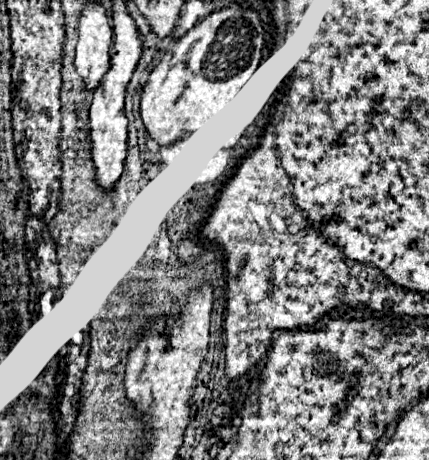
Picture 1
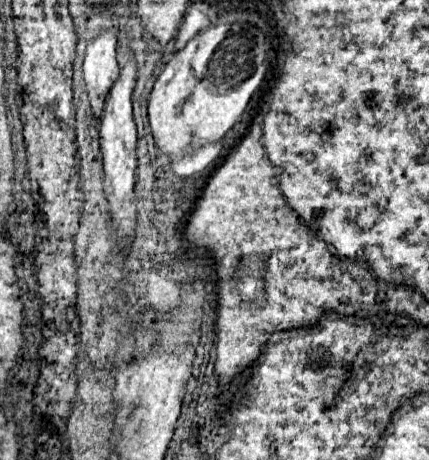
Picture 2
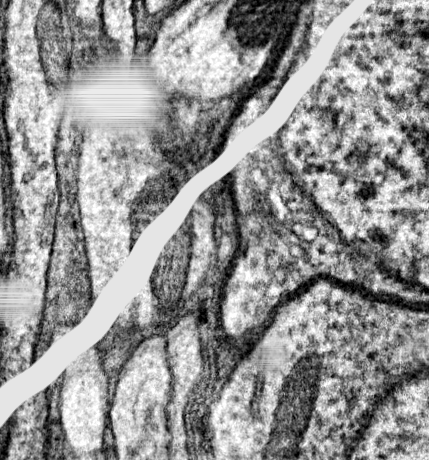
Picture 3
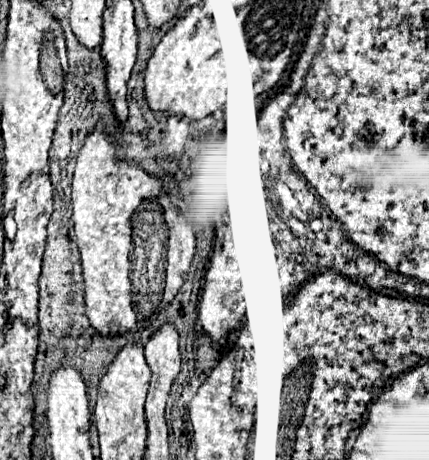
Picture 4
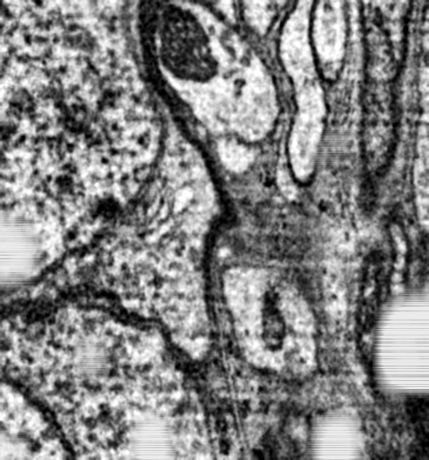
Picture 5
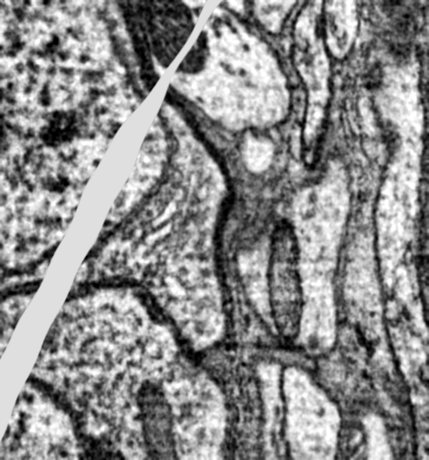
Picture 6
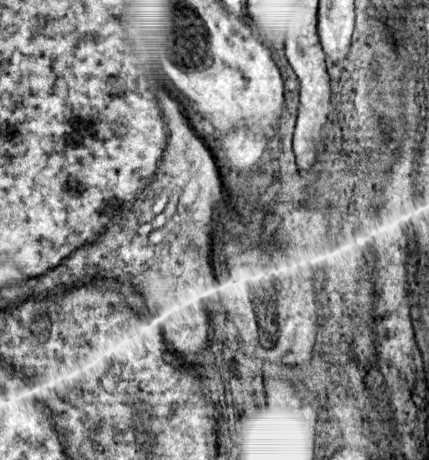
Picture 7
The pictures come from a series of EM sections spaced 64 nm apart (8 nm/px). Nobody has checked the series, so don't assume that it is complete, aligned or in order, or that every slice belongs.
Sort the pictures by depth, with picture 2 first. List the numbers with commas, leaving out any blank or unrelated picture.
2, 1, 5, 7, 6, 4, 3

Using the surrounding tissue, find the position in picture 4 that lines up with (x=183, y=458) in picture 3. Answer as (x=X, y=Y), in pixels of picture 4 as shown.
(x=164, y=459)

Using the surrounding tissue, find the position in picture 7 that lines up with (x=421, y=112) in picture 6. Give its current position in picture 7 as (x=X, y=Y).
(x=418, y=105)

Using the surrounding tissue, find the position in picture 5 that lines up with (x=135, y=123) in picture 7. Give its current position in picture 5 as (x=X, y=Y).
(x=129, y=125)

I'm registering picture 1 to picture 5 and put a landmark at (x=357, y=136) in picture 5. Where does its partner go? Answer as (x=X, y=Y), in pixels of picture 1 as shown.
(x=58, y=126)

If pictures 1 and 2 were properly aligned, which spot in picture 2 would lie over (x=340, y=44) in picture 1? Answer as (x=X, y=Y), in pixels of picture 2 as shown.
(x=334, y=40)

